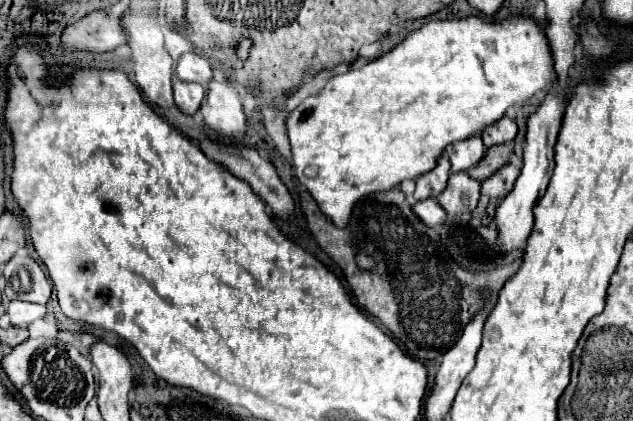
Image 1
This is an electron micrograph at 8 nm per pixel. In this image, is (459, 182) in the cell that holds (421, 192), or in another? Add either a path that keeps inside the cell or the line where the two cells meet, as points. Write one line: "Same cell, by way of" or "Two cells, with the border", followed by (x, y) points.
Two cells, with the border (437, 199), (447, 189), (449, 174), (452, 173)

